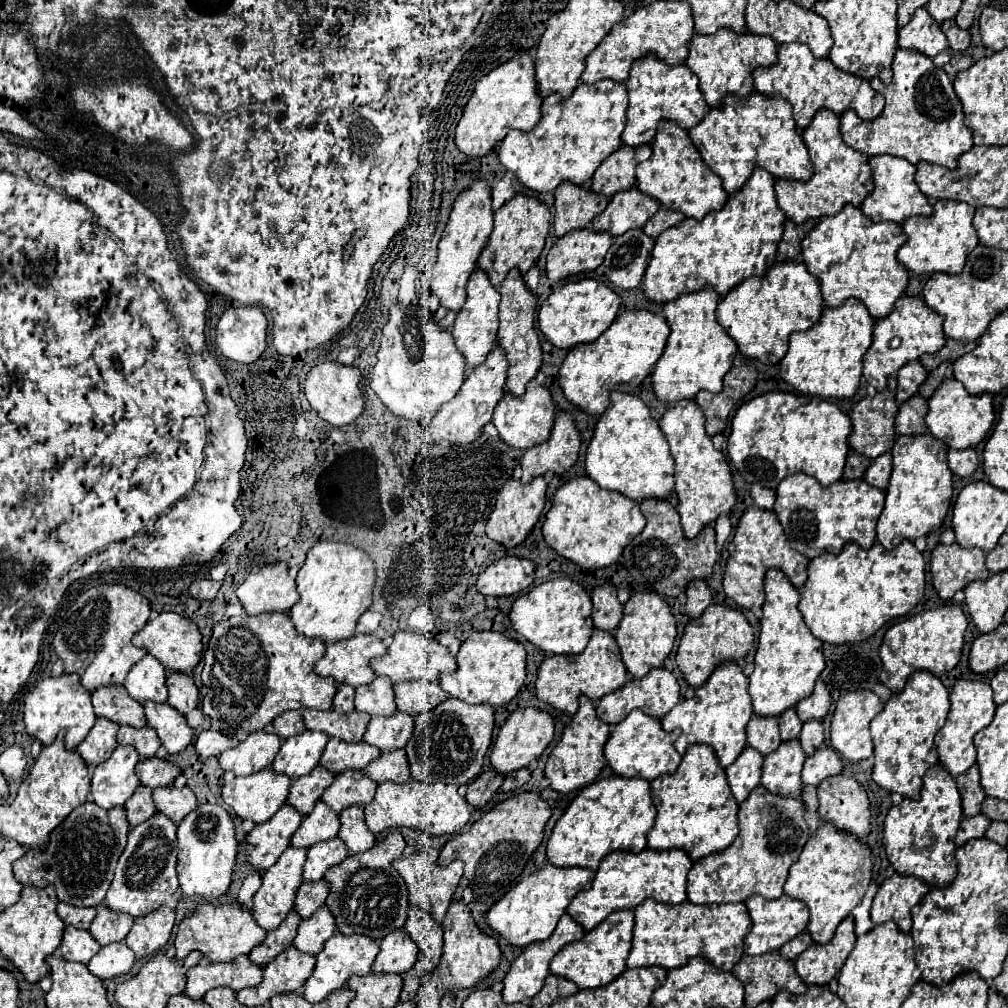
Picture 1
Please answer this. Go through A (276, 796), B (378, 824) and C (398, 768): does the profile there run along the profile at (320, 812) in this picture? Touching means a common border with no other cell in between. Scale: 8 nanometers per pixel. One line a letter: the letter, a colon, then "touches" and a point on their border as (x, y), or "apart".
A: apart
B: apart
C: apart

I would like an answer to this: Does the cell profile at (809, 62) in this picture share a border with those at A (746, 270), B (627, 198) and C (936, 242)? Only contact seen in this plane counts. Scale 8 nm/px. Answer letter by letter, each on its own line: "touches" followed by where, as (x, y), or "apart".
A: apart
B: apart
C: apart

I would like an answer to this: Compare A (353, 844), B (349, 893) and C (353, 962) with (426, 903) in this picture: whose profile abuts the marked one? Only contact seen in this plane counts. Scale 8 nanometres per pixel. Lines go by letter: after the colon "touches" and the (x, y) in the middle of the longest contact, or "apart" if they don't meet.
A: apart
B: touches (402, 877)
C: apart

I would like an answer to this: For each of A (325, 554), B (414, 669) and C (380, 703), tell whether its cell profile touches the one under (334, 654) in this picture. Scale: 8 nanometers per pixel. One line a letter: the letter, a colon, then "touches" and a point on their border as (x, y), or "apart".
A: touches (341, 639)
B: touches (371, 666)
C: touches (367, 683)

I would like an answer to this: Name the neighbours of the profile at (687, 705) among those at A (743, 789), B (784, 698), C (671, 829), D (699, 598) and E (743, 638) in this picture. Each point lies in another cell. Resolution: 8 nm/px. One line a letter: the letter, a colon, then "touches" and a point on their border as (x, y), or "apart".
A: touches (736, 758)
B: touches (749, 695)
C: touches (711, 748)
D: apart
E: touches (713, 671)

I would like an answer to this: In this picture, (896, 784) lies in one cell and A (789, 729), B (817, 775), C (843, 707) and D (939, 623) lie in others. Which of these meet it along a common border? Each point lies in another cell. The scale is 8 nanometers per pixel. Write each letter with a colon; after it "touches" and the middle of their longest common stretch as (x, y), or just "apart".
A: apart
B: apart
C: touches (870, 732)
D: touches (914, 672)

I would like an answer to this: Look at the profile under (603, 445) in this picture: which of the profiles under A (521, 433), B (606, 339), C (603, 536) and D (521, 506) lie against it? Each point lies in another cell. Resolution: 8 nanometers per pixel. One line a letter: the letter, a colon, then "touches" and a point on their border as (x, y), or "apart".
A: apart
B: touches (609, 397)
C: touches (611, 489)
D: apart

